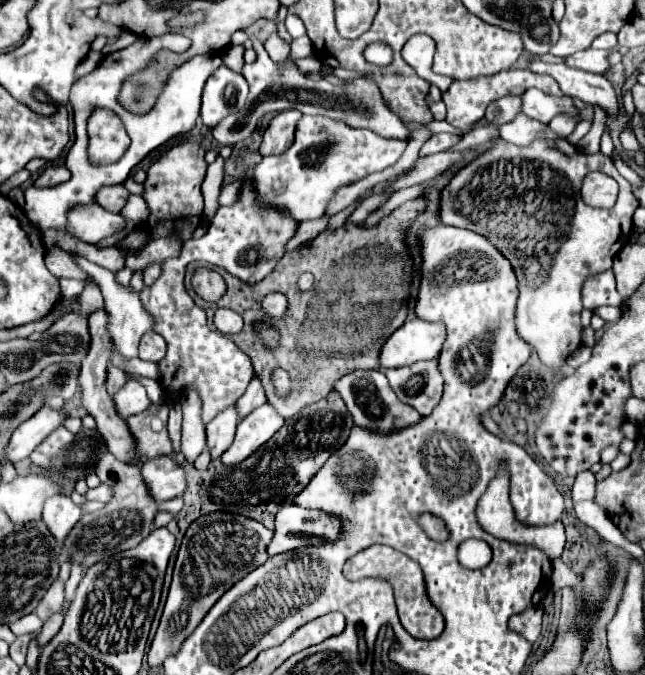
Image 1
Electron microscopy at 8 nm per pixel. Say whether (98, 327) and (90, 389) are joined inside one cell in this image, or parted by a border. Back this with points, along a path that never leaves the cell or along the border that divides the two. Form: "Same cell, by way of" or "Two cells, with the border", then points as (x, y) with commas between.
Same cell, by way of (89, 388)

